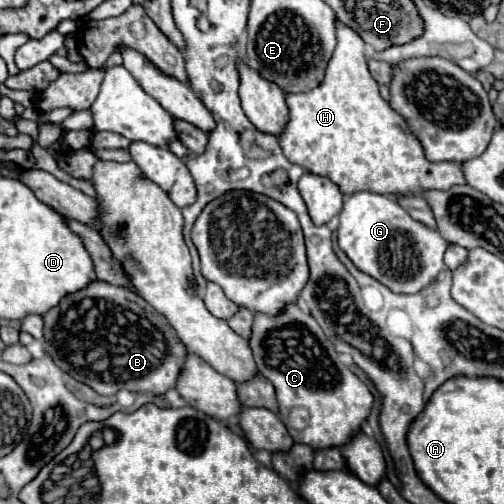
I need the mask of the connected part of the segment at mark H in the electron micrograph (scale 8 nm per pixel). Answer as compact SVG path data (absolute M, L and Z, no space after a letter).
M336 19L338 43L326 65L324 81L308 93L286 93L288 123L278 135L280 147L290 163L306 167L310 173L334 181L342 193L352 195L358 191L372 191L382 195L406 195L422 193L426 189L450 189L452 185L462 185L464 175L458 163L430 163L424 157L420 141L408 131L406 121L384 101L378 93L378 83L368 71L368 59L364 55L364 41L358 33Z

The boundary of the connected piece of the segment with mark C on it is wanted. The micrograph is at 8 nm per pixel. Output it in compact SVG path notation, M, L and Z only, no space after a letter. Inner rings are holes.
M288 303L278 315L254 313L254 327L248 343L254 353L258 373L264 375L274 385L278 407L280 407L278 411L280 419L296 443L306 443L312 449L340 447L348 443L356 431L360 431L360 425L366 421L372 409L372 401L374 401L372 393L340 361L334 345L330 343L330 339L326 339L322 327L318 327L318 321L310 313L304 313L296 303ZM294 421L306 421L306 427L294 429Z

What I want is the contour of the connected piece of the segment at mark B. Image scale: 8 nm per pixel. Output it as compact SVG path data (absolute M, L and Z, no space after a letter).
M94 279L94 283L90 283L90 287L84 287L82 291L76 291L74 295L64 295L58 303L58 307L52 307L50 311L46 311L44 317L44 349L46 353L54 359L54 363L66 371L70 377L74 377L80 383L86 383L88 387L92 387L96 393L100 395L116 395L116 391L120 389L128 389L128 391L138 391L138 393L164 393L168 389L172 389L176 385L176 379L180 375L180 369L184 365L186 359L186 347L182 345L182 341L176 337L174 327L170 327L170 323L158 315L142 297L138 297L134 291L126 289L126 287L114 287L110 283L102 283L100 279Z

